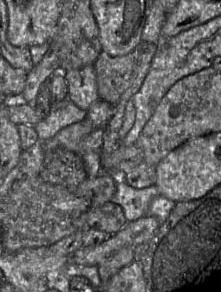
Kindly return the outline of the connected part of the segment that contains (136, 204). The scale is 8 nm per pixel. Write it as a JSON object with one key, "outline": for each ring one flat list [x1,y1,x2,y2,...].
{"outline":[[117,179,116,192,111,202,122,208,127,222,132,222,148,215,150,203,158,195,160,192,155,185,136,189,128,185,124,179]]}

